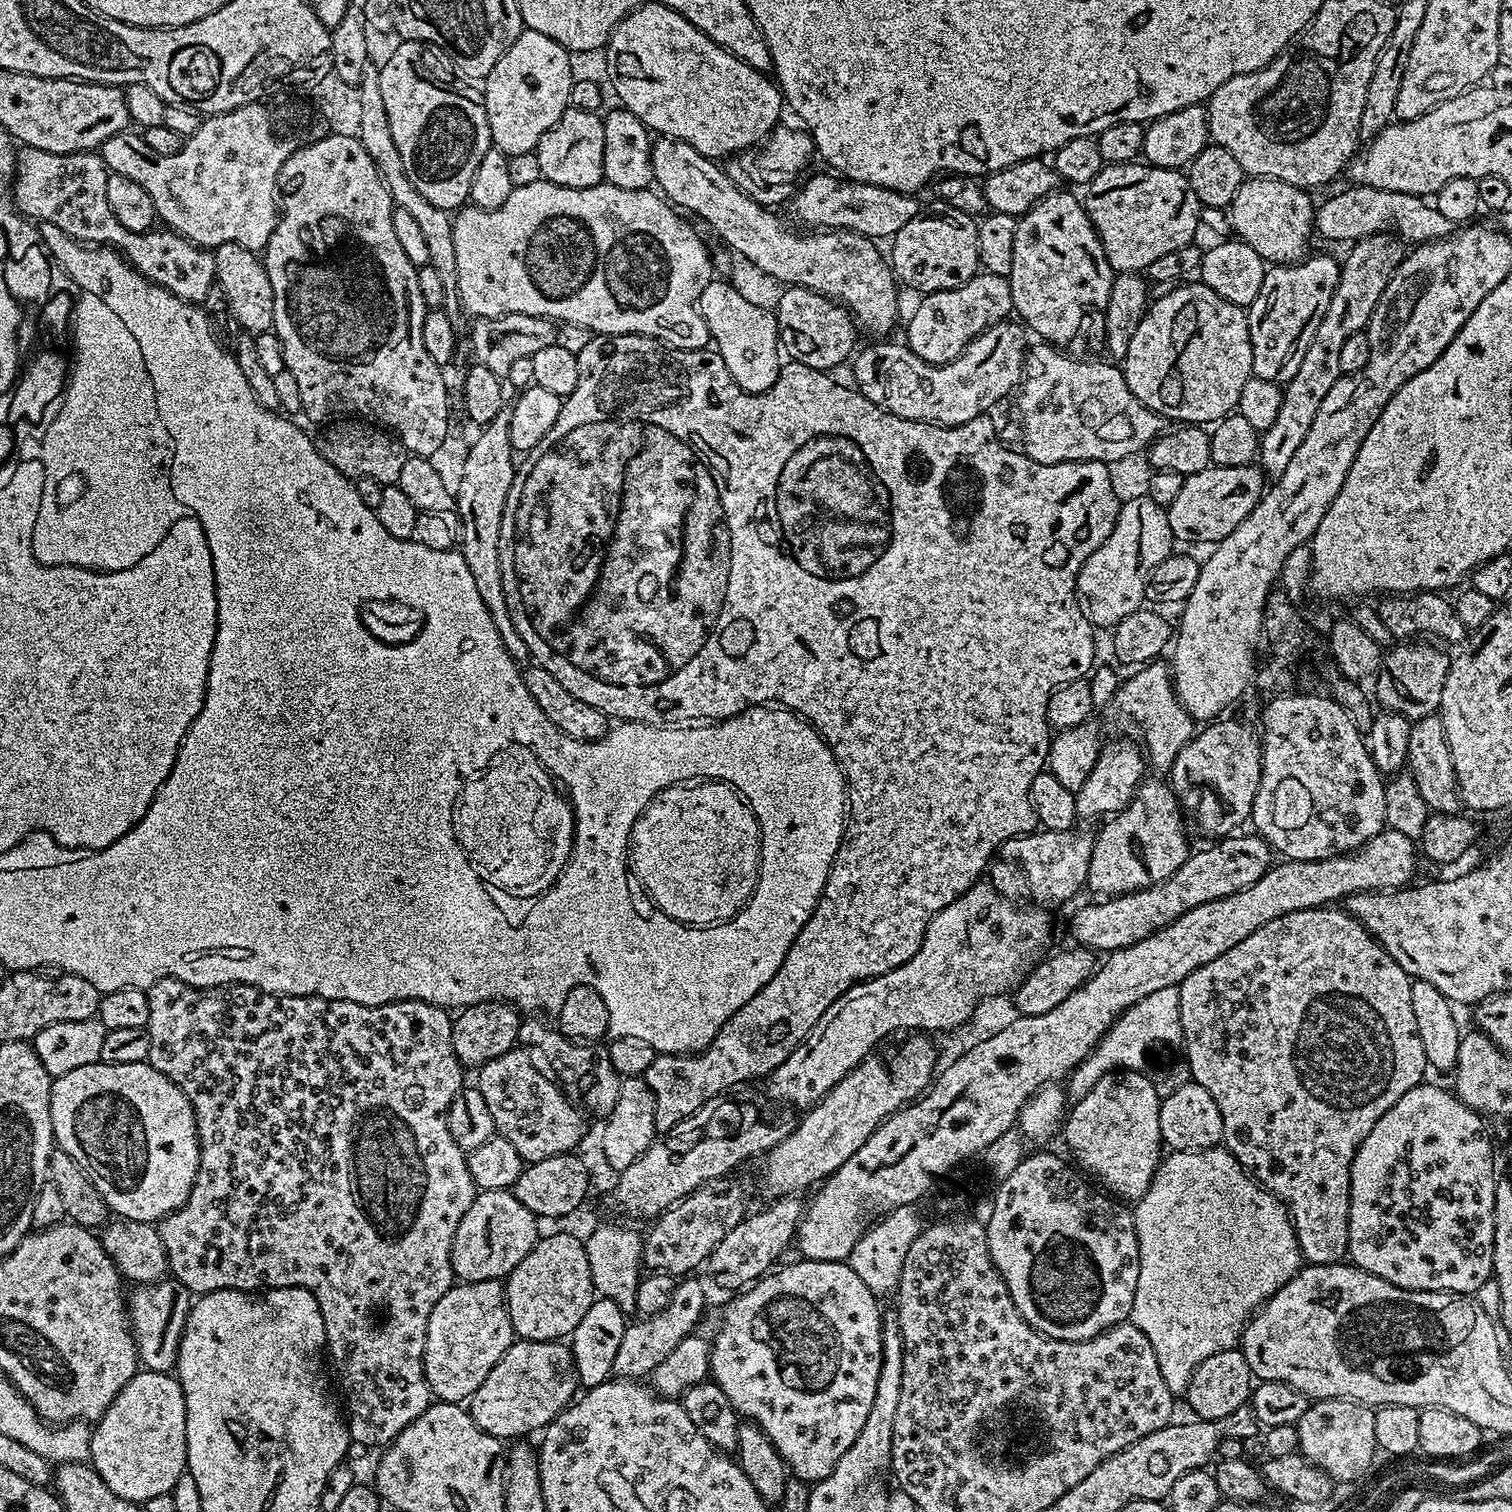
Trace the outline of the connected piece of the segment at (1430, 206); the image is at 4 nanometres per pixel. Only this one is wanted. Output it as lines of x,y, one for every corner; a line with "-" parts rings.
1353,183
1351,187
1334,193
1321,204
1319,201
1314,212
1314,232
1317,237
1355,242
1367,236
1377,236
1379,232
1393,232
1401,240
1417,245
1427,240
1441,240
1444,236
1451,236
1454,231
1450,218
1438,214
1435,203
1425,202
1419,196
1378,190
1374,186
1358,183

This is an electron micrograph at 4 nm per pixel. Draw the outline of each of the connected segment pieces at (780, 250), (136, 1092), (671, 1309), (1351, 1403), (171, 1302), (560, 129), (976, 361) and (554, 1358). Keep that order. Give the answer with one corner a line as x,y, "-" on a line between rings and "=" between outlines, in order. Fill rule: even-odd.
657,135
652,140
652,178
665,200
705,220
758,271
781,280
781,285
809,288
844,305
852,313
859,331
869,332
872,338
887,337
884,335
895,326
896,311
900,308
896,301
898,281
889,261
880,257
876,249
879,247
867,236
839,230
820,230
815,234
791,232
771,207
752,201
734,186
713,157
698,154
694,146
669,136
=
145,1062
130,1066
110,1066
98,1063
78,1066
78,1070
70,1070
70,1074
55,1077
50,1094
50,1118
52,1119
52,1135
59,1151
70,1154
70,1158
74,1158
74,1162
78,1162
80,1169
90,1178
90,1182
94,1182
94,1186
102,1194
104,1201
108,1203
109,1209
117,1217
151,1224
163,1220
186,1202
186,1198
194,1186
194,1178
200,1165
200,1139
196,1137
196,1116
192,1113
192,1107
186,1094
182,1094
182,1090
178,1090
178,1086
174,1086
174,1082
170,1082
170,1078
166,1078
166,1074
154,1070
151,1064
=
684,1278
677,1283
672,1292
672,1300
656,1316
637,1319
637,1324
629,1323
622,1334
622,1346
618,1346
618,1355
614,1357
612,1376
633,1382
651,1377
654,1366
659,1366
686,1337
697,1331
696,1323
704,1312
704,1288
696,1278
=
1318,1400
1309,1403
1306,1414
1295,1423
1299,1455
1330,1474
1333,1481
1356,1480
1378,1456
1374,1438
1374,1411
1367,1404
1356,1400
=
175,1278
157,1280
155,1284
142,1284
127,1293
128,1322
132,1337
136,1339
136,1355
147,1371
171,1373
175,1369
178,1346
193,1303
193,1293
=
570,106
562,114
562,118
558,118
558,122
554,122
554,126
550,130
546,130
546,134
542,134
542,138
538,142
535,153
538,158
541,177
552,184
566,186
567,188
589,188
601,183
604,180
604,167
602,166
603,141
603,119
597,113
578,110
=
1006,319
990,326
971,340
958,358
945,364
927,364
904,342
872,342
869,348
861,347
851,357
855,387
874,406
903,420
926,420
946,428
970,422
992,410
988,408
1021,383
1026,368
1025,329
1019,323
1012,323
=
517,1339
496,1363
494,1370
486,1374
486,1382
482,1382
482,1386
468,1397
466,1407
478,1430
496,1436
501,1442
508,1442
513,1438
527,1437
524,1436
527,1432
539,1433
547,1428
573,1403
576,1388
576,1367
567,1343

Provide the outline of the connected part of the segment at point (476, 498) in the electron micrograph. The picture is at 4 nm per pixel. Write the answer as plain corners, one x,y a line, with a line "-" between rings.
505,408
479,431
481,433
464,460
462,476
454,490
456,514
459,514
462,524
460,551
473,575
475,590
482,598
504,593
500,562
501,519
504,517
506,494
513,484
516,469
509,424
510,410

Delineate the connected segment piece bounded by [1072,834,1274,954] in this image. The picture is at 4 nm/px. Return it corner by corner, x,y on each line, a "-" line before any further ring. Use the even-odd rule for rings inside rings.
1233,834
1217,839
1209,848
1204,848
1201,852
1193,851
1188,857
1188,861
1169,880
1163,880
1160,884
1155,884
1149,888
1144,888
1140,892
1127,892
1125,896
1114,896
1101,899
1096,904
1088,904
1085,908
1080,908
1072,916
1072,936
1077,945
1091,948
1100,954
1116,952
1120,948
1129,948
1131,944
1142,942
1152,932
1158,932
1165,928
1167,924
1173,924
1182,914
1194,910
1194,906
1202,906
1211,900
1226,898
1230,894
1238,894
1238,890
1249,888
1262,874
1266,874
1274,860
1274,852
1266,840
1259,834
1252,836
1240,836

